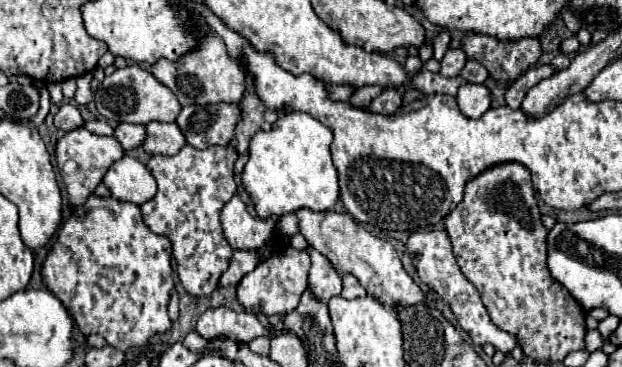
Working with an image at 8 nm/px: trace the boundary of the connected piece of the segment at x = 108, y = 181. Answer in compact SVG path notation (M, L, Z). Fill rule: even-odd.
M126 154L106 170L102 182L112 192L112 198L138 206L156 194L154 176L140 160L130 158Z

